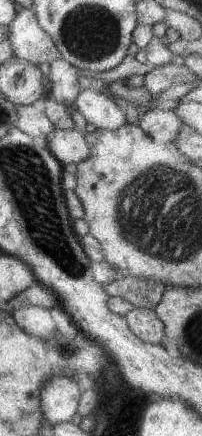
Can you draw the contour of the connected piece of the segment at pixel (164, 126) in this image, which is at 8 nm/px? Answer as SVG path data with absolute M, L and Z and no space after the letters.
M158 108L145 111L135 124L154 141L161 143L175 142L175 135L179 127L183 125L181 119L175 115L174 111L160 110Z

